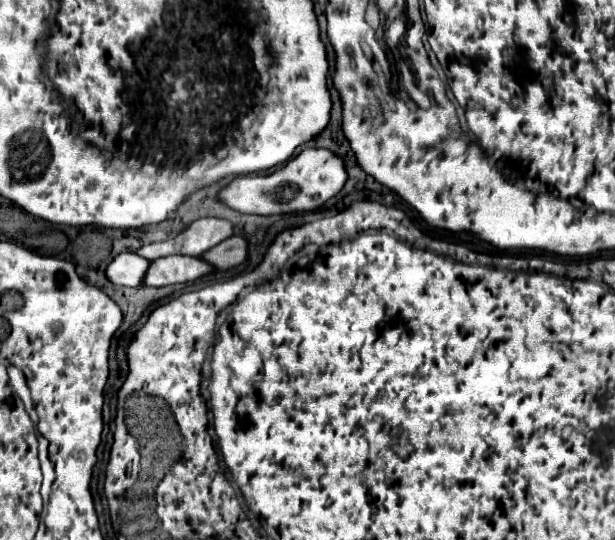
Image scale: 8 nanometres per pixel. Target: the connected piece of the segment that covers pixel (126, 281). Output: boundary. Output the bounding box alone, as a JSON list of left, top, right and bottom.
[106,254,148,286]

